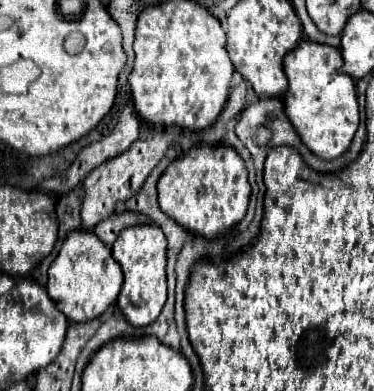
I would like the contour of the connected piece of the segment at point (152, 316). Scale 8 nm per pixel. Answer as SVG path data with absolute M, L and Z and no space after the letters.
M134 225L118 235L112 255L120 263L124 283L118 295L118 309L134 327L146 327L156 321L166 303L166 237L160 227Z

